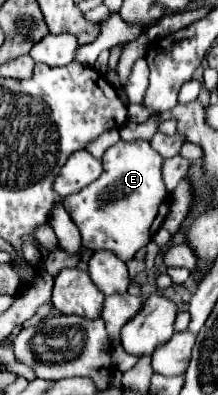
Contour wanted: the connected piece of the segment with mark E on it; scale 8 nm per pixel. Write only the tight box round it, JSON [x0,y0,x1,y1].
[63,141,171,261]

